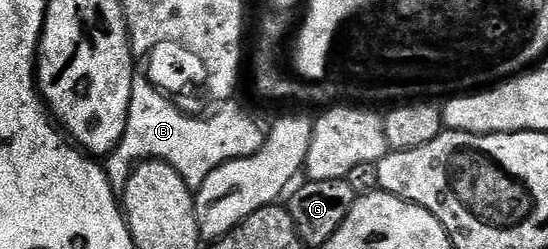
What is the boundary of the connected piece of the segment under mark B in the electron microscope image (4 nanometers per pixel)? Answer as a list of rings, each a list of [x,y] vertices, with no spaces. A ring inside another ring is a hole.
[[[133,75],[124,138],[110,156],[110,161],[116,167],[110,172],[113,181],[127,181],[137,162],[154,159],[164,161],[180,173],[183,180],[203,182],[227,160],[253,156],[264,144],[265,129],[260,129],[240,108],[224,108],[214,113],[209,120],[199,120],[199,115],[185,112],[177,101],[175,104],[172,100],[175,99],[161,92],[149,81],[147,75]]]

